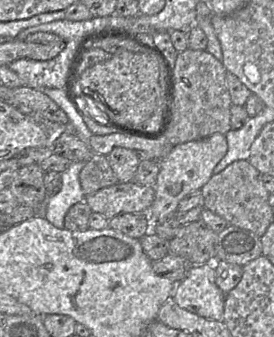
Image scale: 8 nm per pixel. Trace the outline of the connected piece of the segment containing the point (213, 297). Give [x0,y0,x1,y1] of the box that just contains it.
[172,264,225,321]

